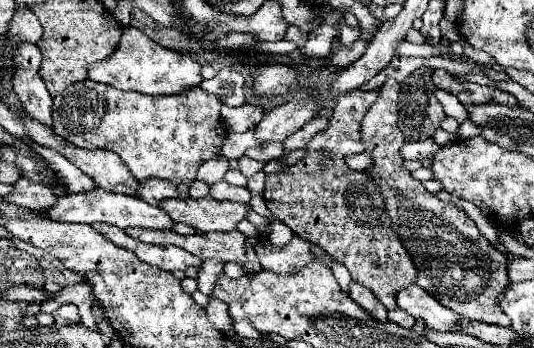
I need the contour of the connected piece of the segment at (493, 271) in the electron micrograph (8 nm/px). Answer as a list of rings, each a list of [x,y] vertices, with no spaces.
[[[387,79],[381,95],[361,121],[361,143],[373,159],[365,173],[377,183],[379,195],[387,203],[387,215],[391,217],[393,229],[399,233],[403,247],[415,261],[415,283],[465,319],[509,327],[511,319],[503,313],[497,301],[509,285],[505,269],[507,257],[491,247],[491,243],[477,229],[475,221],[471,221],[463,209],[455,203],[437,199],[419,179],[411,175],[411,171],[403,169],[405,159],[401,157],[401,147],[405,145],[405,137],[397,125],[397,101],[399,83],[395,79]]]

